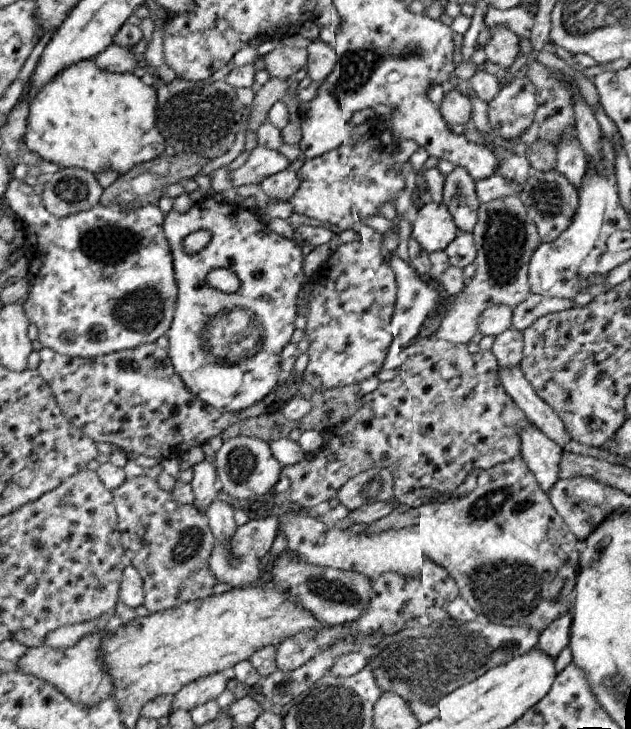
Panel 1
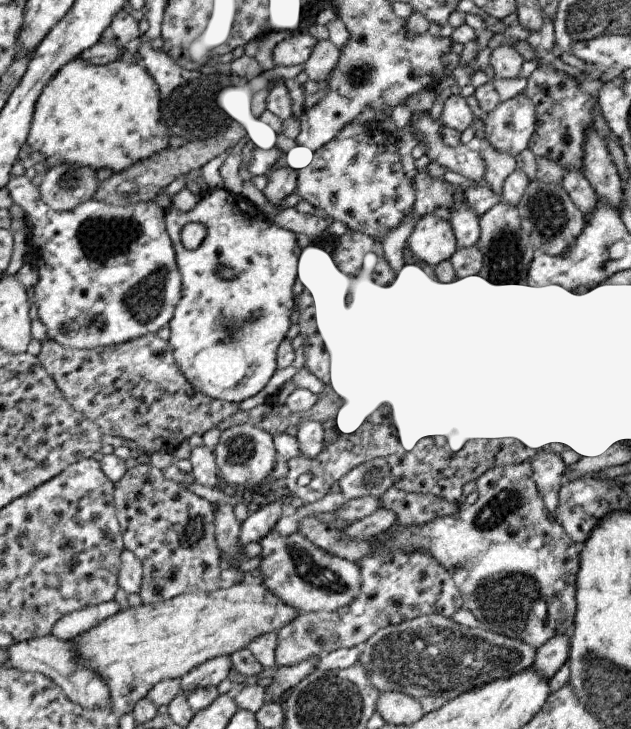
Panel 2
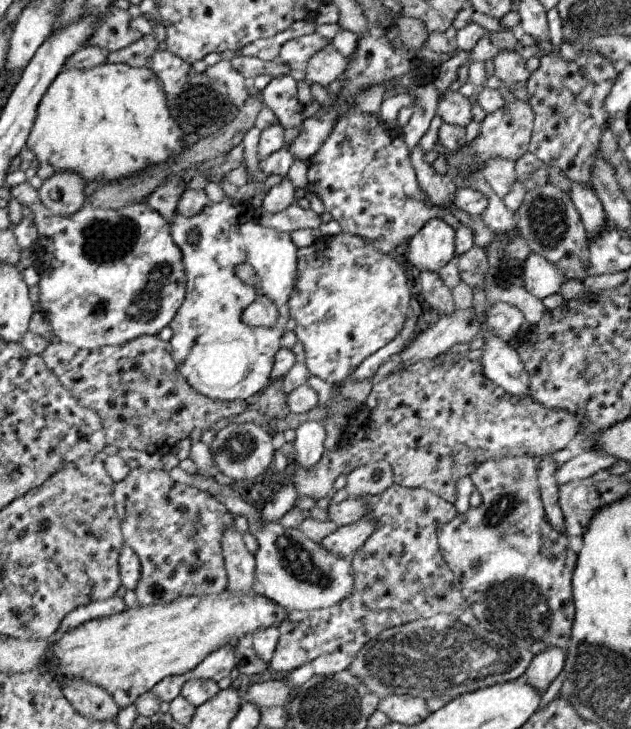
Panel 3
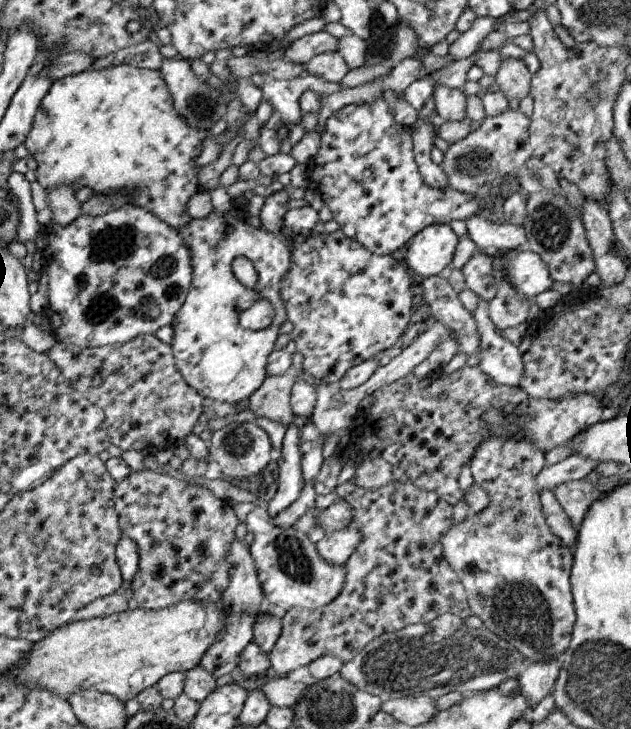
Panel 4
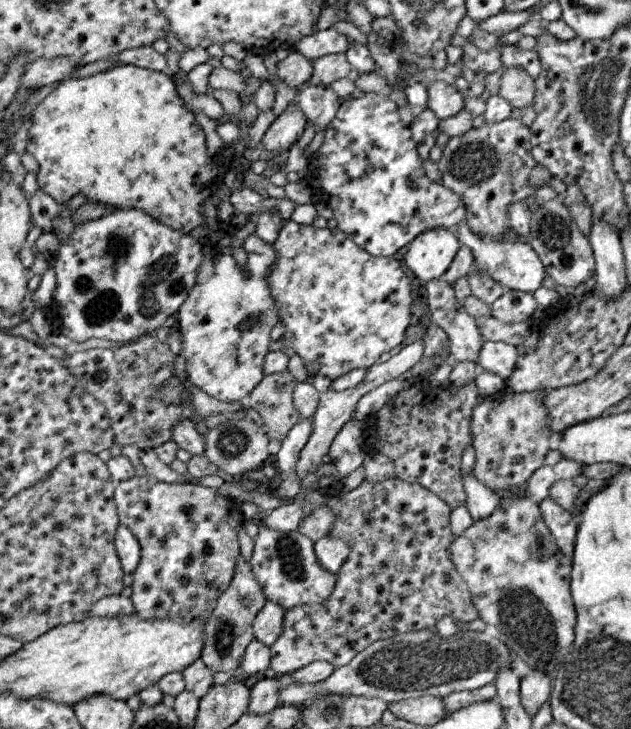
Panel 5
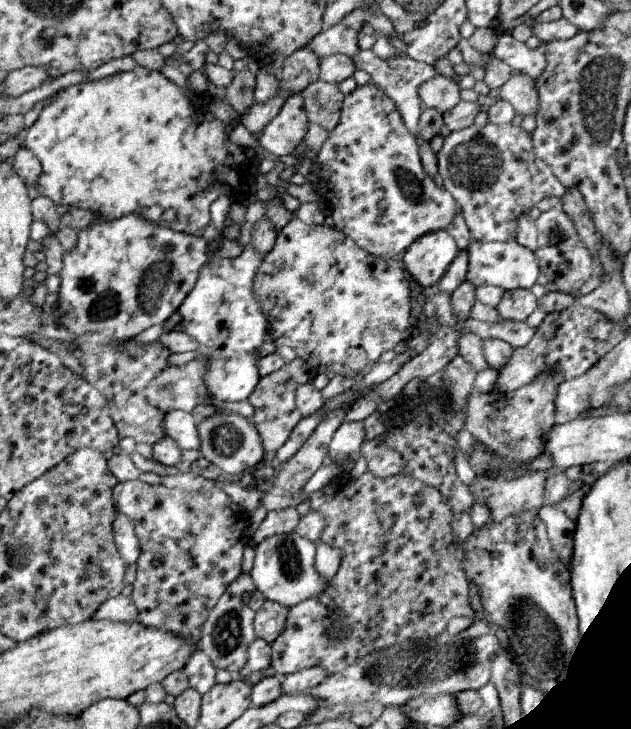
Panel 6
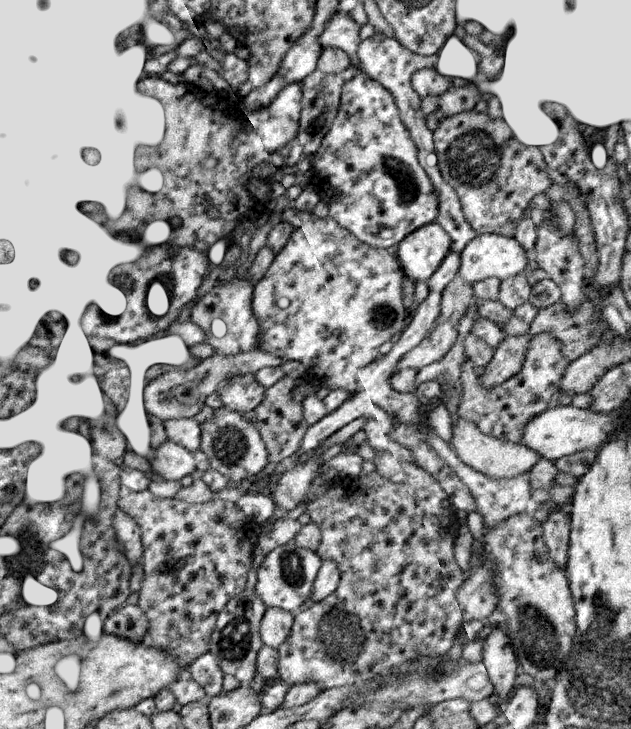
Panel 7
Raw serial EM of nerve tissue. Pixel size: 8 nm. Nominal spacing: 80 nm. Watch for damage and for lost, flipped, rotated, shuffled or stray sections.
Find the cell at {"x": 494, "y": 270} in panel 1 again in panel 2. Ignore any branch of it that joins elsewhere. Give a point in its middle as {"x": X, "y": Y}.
{"x": 507, "y": 250}

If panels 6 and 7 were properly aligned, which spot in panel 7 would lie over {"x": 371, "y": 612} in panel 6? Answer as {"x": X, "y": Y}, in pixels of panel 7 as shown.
{"x": 376, "y": 621}

